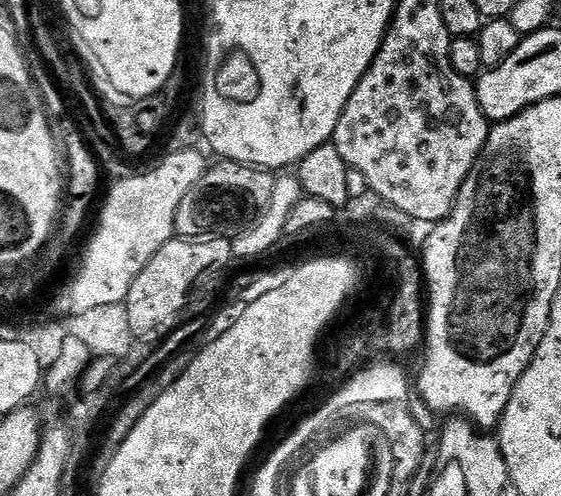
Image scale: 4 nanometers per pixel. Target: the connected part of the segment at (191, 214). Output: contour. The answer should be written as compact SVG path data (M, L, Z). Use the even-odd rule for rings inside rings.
M222 159L221 164L210 167L199 178L192 190L179 202L175 218L175 232L187 240L202 238L236 238L249 231L260 220L273 197L275 176L272 171L237 164Z

